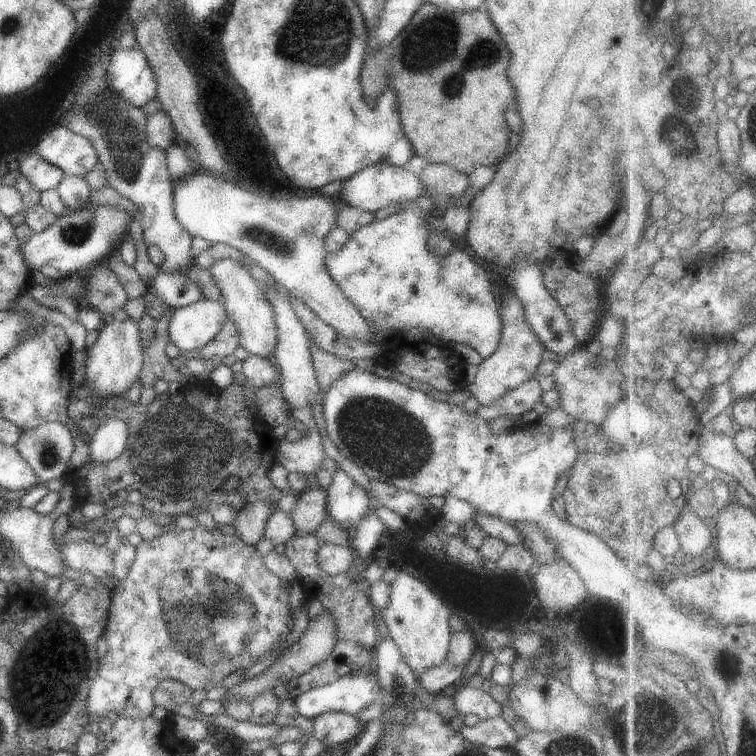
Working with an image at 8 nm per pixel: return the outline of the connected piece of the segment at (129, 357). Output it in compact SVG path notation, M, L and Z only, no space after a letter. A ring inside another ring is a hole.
M116 320L102 325L98 330L96 342L86 349L86 368L84 378L90 394L96 400L107 399L111 396L126 396L130 386L139 380L143 365L143 348L140 345L140 328L134 320Z

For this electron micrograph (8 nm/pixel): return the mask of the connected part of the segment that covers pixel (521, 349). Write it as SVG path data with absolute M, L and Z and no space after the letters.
M514 293L504 296L500 316L502 317L502 332L498 348L492 356L482 359L477 366L478 372L474 382L467 387L470 396L474 397L480 406L494 404L510 389L533 378L537 374L538 366L542 364L542 354L546 352L544 344L528 326L526 316L524 316L524 306L520 304L520 300L514 296Z

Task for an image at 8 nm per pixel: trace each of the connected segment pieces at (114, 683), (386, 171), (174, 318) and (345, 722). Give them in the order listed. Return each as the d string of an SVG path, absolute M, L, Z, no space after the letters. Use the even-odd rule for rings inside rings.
M198 523L192 530L180 530L178 534L163 532L156 540L142 541L136 548L134 562L124 580L116 581L118 586L111 589L110 606L108 610L108 620L104 628L103 635L106 639L106 654L99 659L98 674L90 681L88 688L88 698L86 706L86 716L95 720L105 718L107 712L115 712L120 717L143 719L152 714L154 710L153 692L162 680L174 680L192 690L202 688L208 691L217 685L222 685L233 672L242 672L250 666L256 664L258 659L266 655L274 645L286 640L290 634L290 628L294 624L292 610L288 605L289 590L286 588L286 581L283 581L275 574L269 572L264 566L262 557L256 551L255 546L242 544L242 540L236 535L226 535L220 529L208 530Z
M382 163L363 168L348 180L343 181L337 200L352 208L358 208L359 211L372 214L390 206L392 202L398 205L404 202L413 204L424 192L426 192L426 186L422 184L418 176L414 176L403 166Z
M204 298L196 304L174 310L168 324L168 340L180 353L201 350L228 320L223 303Z
M326 712L313 720L314 740L320 740L326 750L342 746L349 740L357 739L360 721L355 715L345 712Z

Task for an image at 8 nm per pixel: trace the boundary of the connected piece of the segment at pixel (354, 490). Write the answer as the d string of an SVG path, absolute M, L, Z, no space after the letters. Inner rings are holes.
M338 466L334 468L332 483L327 489L326 518L349 533L368 514L368 506L370 500L364 488Z

